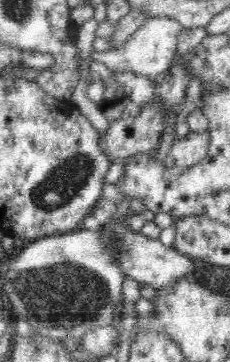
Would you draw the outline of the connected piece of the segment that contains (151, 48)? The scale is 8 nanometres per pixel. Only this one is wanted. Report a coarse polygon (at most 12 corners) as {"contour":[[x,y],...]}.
{"contour":[[150,18],[125,44],[94,51],[114,72],[161,79],[178,61],[182,25]]}

